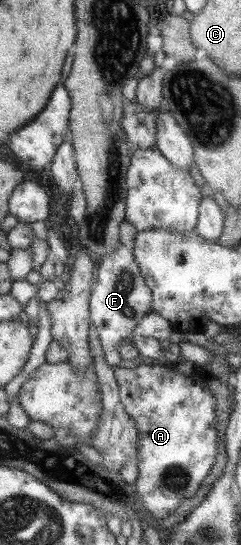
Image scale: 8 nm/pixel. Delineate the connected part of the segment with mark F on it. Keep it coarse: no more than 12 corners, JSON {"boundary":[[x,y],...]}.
{"boundary":[[120,242],[100,262],[91,295],[108,365],[152,313],[151,290]]}

